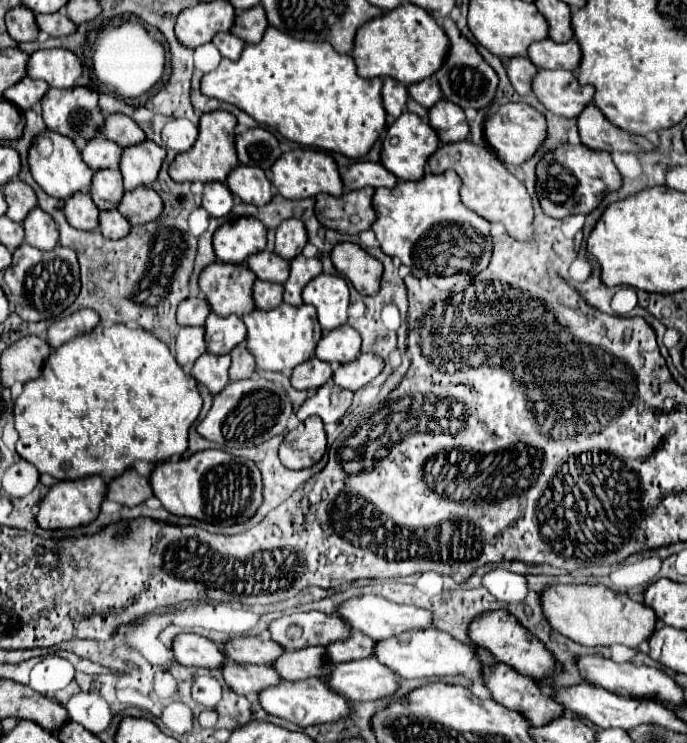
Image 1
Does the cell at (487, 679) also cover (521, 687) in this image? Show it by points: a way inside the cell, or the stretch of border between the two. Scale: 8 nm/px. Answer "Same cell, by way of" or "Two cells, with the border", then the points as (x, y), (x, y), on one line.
Same cell, by way of (504, 681)

